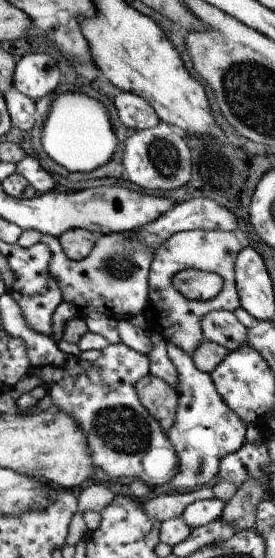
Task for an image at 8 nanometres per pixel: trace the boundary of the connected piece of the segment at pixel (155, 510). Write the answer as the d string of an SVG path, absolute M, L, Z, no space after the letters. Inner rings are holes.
M201 487L191 492L168 492L165 494L154 493L153 496L144 500L143 509L147 517L157 517L159 521L173 519L182 515L188 505L199 500L213 499L218 496L211 487Z

